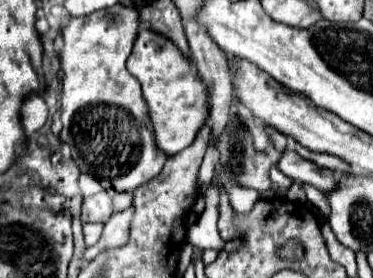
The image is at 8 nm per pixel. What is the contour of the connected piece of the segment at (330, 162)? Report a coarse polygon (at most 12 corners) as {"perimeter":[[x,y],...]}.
{"perimeter":[[297,145],[303,159],[309,159],[321,167],[351,173],[351,167],[337,157],[313,153]]}

